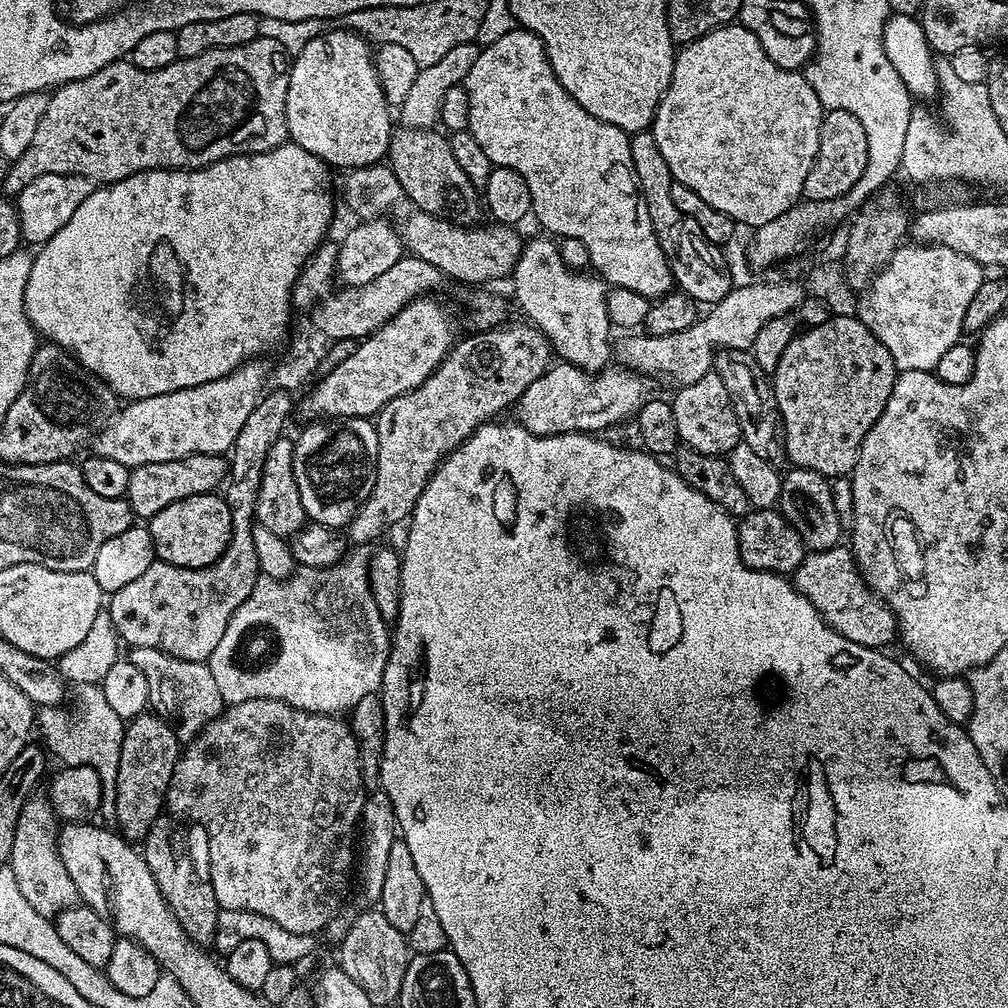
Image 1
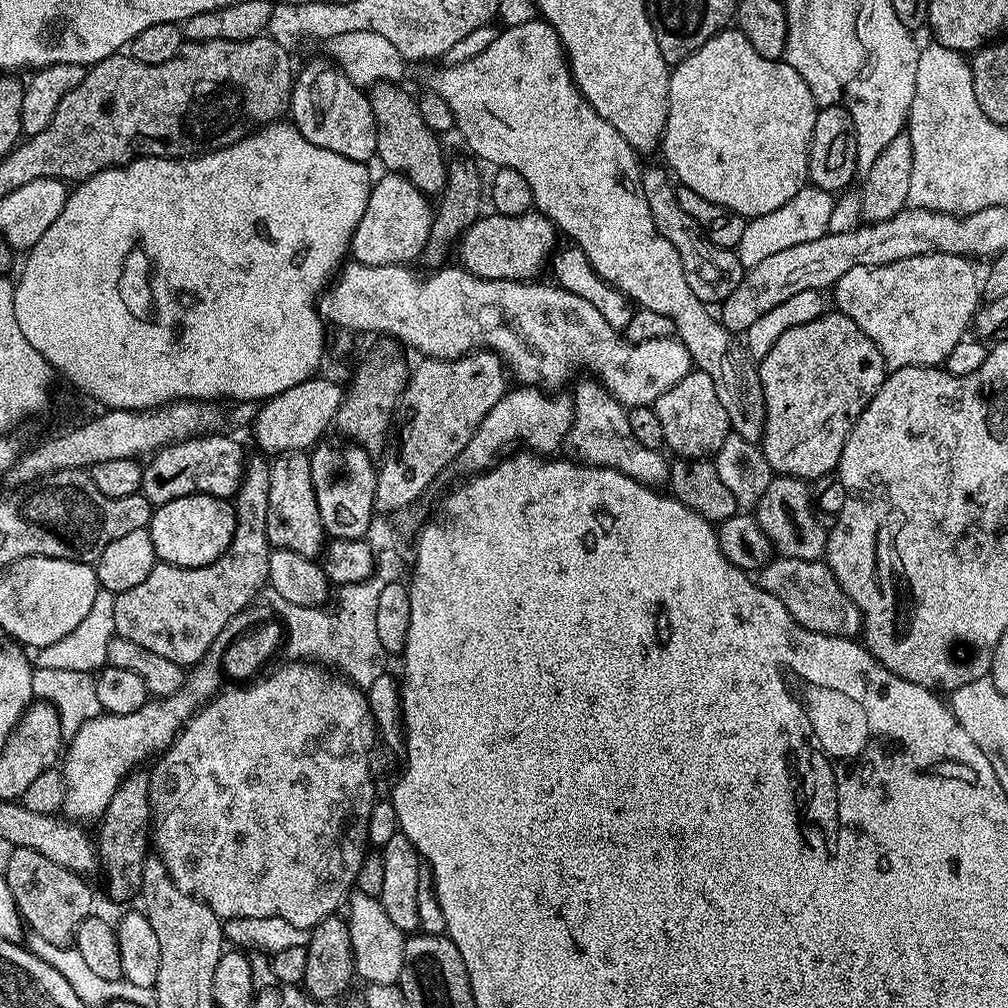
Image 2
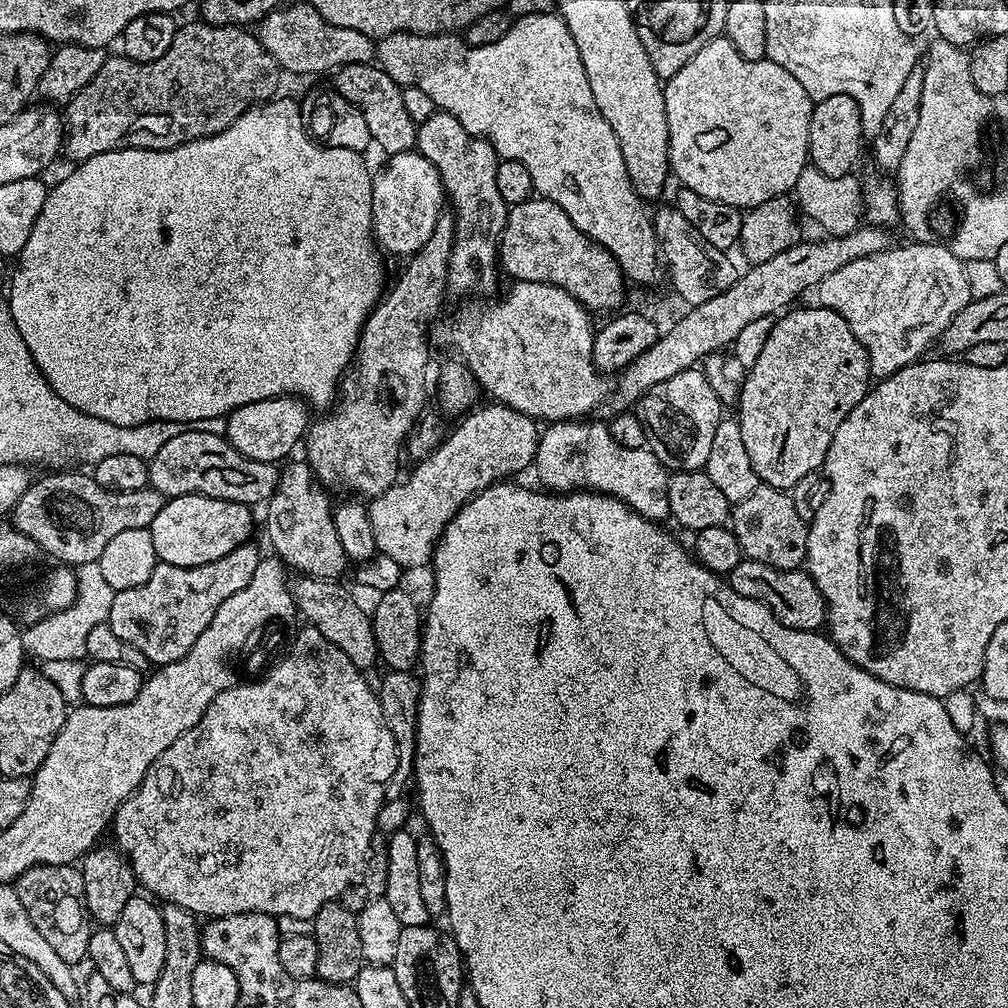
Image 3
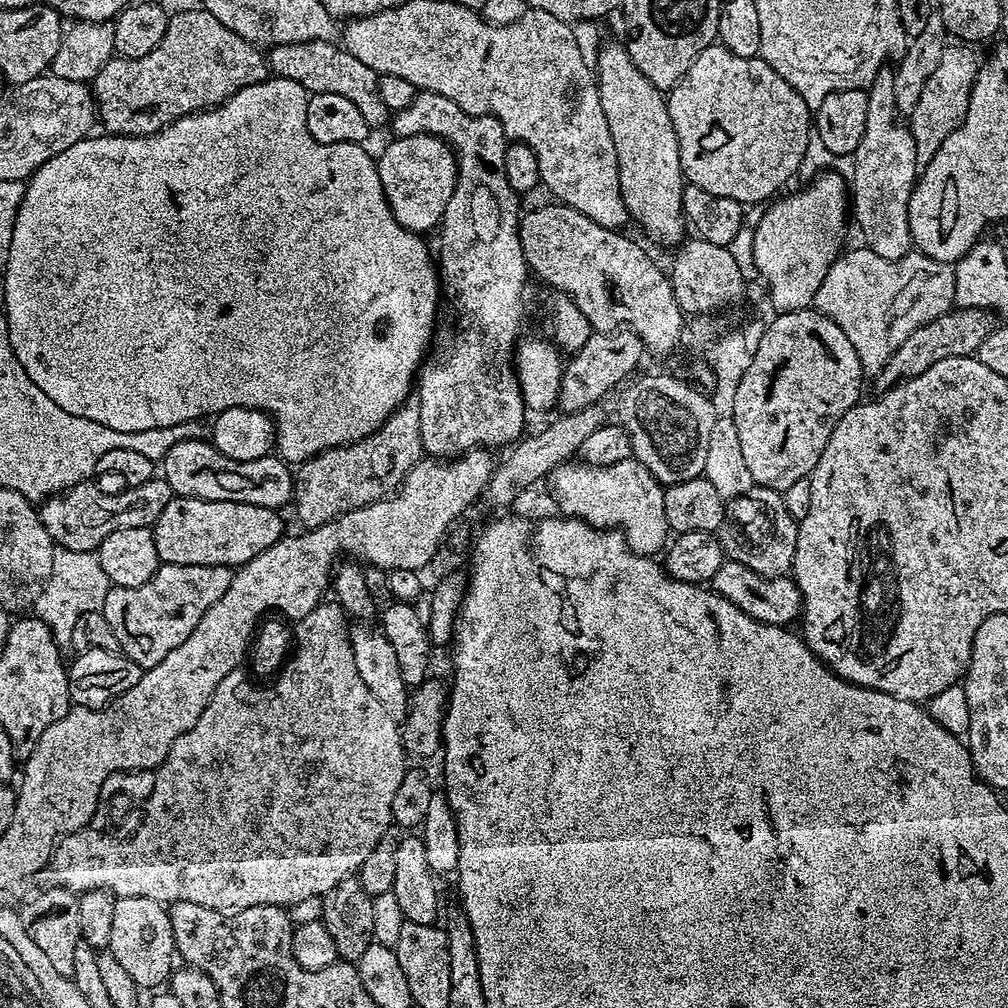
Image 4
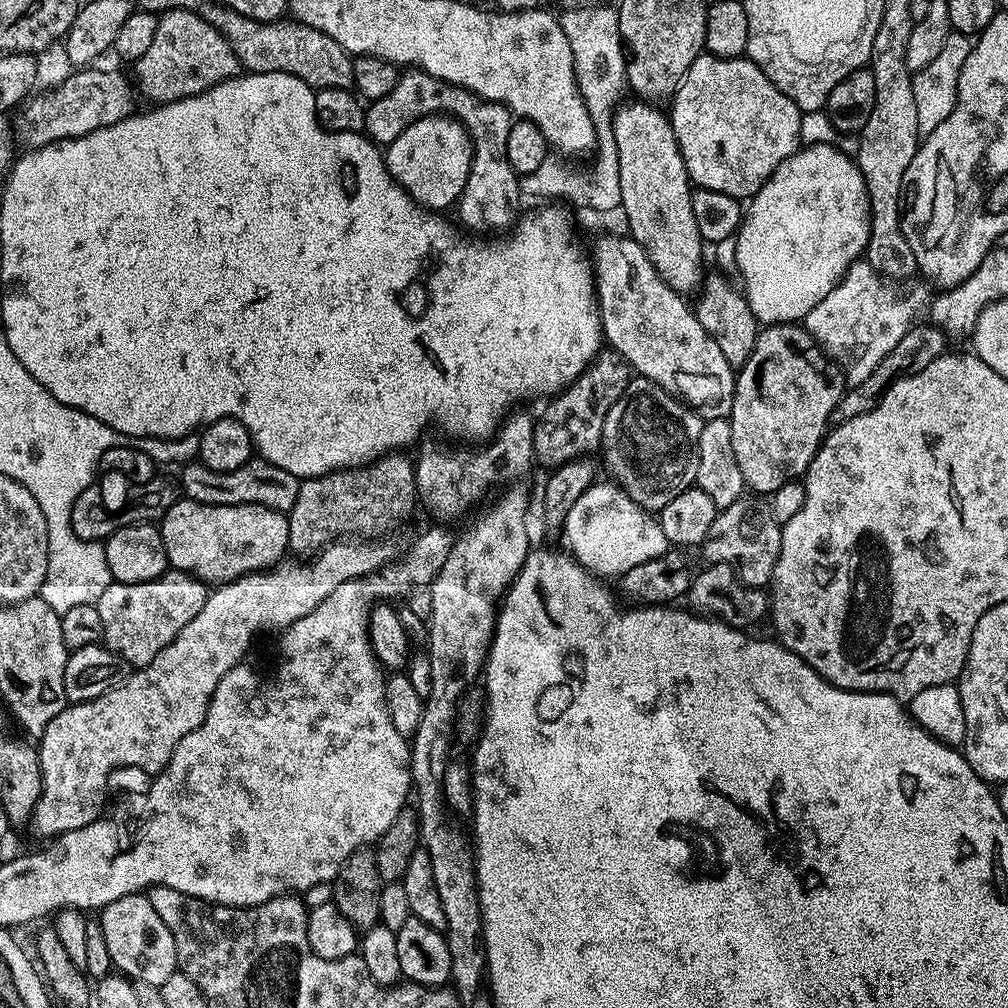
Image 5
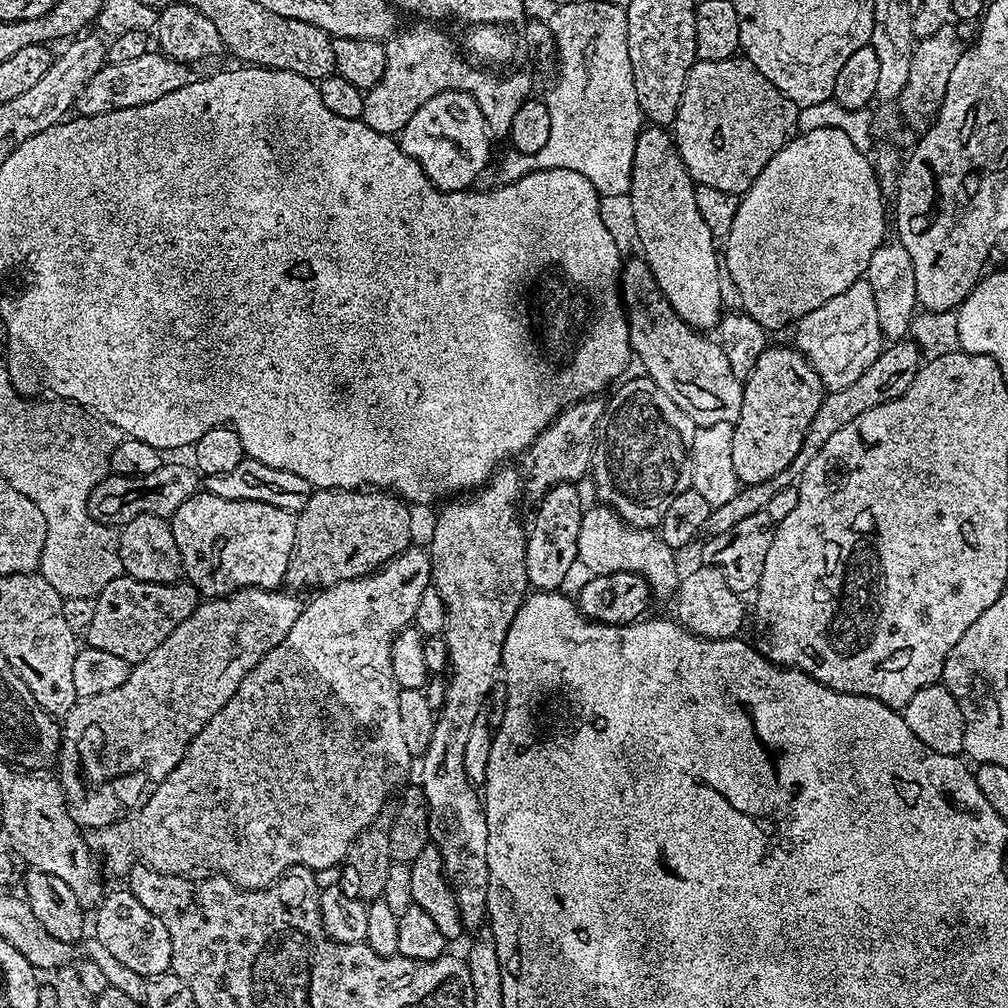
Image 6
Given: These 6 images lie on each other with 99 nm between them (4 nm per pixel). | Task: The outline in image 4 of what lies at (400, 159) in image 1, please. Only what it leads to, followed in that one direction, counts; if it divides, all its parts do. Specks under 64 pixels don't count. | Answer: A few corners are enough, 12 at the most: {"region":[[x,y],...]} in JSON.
{"region":[[339,43],[267,49],[273,77],[350,98],[369,129],[390,113],[380,76]]}

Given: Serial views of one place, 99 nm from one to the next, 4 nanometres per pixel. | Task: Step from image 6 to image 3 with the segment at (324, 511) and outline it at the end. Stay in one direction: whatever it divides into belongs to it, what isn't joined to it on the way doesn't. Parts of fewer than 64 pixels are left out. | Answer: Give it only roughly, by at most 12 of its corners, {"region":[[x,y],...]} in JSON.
{"region":[[455,216],[364,321],[336,412],[311,425],[325,489],[381,496],[424,408],[428,316]]}

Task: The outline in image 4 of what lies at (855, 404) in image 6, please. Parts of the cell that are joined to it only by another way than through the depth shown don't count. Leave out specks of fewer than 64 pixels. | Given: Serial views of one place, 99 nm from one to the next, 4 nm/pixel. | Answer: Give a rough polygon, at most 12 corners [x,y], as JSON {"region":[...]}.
{"region":[[953,307],[920,324],[875,373],[880,394],[942,358],[976,356],[997,326]]}

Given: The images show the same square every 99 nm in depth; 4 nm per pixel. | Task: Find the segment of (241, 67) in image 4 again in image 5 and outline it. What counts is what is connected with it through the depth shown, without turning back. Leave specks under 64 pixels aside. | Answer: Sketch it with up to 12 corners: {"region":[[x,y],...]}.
{"region":[[190,8],[159,13],[135,60],[152,106],[242,72],[232,43]]}

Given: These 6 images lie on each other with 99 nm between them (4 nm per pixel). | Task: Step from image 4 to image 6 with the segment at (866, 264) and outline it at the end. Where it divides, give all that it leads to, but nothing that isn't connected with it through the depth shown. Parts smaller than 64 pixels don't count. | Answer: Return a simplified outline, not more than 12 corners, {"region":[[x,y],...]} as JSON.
{"region":[[864,278],[801,316],[796,351],[829,389],[886,344]]}

